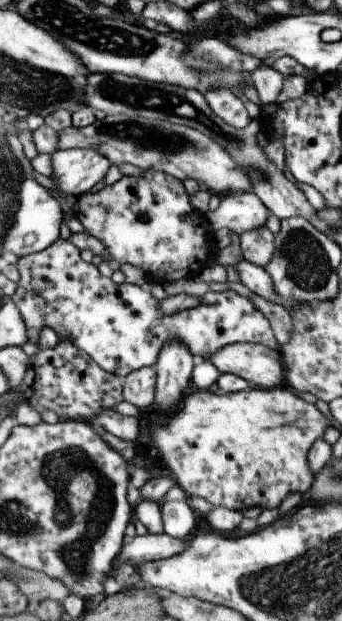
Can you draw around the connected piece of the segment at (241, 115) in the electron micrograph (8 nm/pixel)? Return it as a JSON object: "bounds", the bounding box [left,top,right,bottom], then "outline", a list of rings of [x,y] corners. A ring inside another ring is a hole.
{"bounds":[203,88,251,129],"outline":[[[210,88],[203,94],[212,112],[235,129],[245,129],[251,123],[243,101],[230,89]]]}

